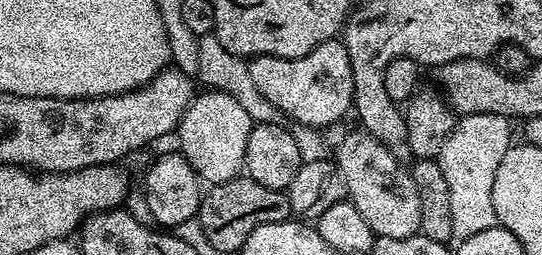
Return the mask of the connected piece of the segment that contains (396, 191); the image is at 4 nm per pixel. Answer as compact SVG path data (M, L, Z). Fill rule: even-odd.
M357 130L350 132L338 144L338 156L336 163L340 174L344 178L346 195L352 206L360 210L364 222L374 231L375 237L384 238L408 238L420 233L420 194L416 194L416 186L412 182L407 165L397 160L392 153L376 138L372 138L369 132Z

